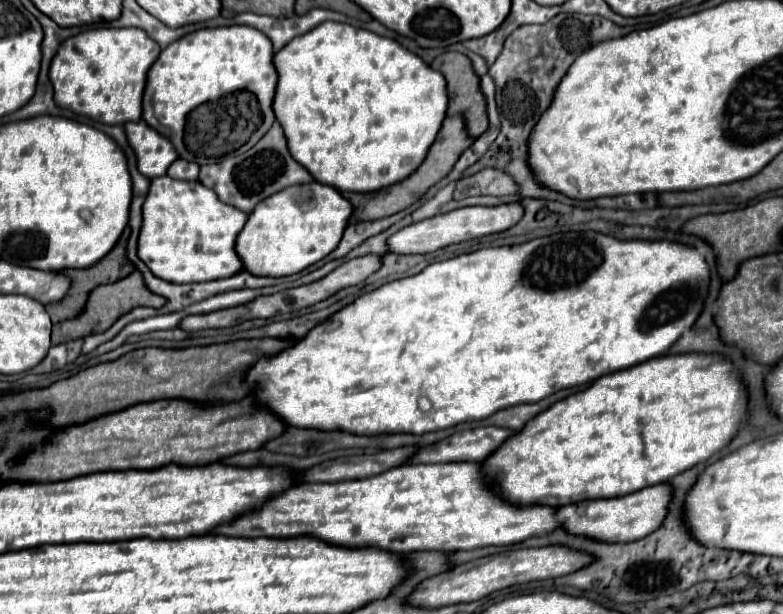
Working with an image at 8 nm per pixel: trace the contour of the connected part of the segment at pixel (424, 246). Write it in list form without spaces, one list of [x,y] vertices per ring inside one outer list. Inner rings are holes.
[[[502,204],[496,208],[488,208],[488,206],[472,206],[472,208],[458,208],[428,220],[422,220],[418,224],[406,226],[402,230],[398,230],[396,234],[392,234],[386,244],[388,244],[388,252],[398,254],[398,256],[406,256],[406,254],[428,254],[428,252],[436,252],[440,248],[446,248],[450,244],[460,244],[466,240],[474,240],[474,238],[482,238],[488,234],[496,234],[502,232],[510,226],[514,226],[520,218],[522,218],[524,210],[520,204]]]

